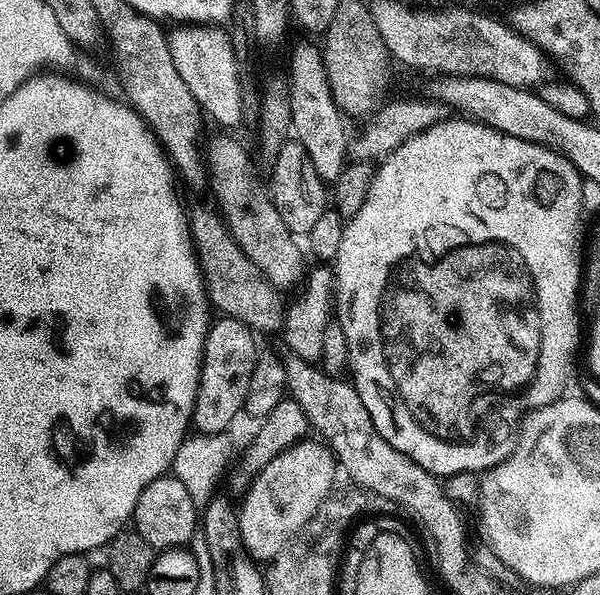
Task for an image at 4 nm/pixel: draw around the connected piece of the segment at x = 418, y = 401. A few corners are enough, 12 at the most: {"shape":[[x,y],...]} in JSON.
{"shape":[[436,121],[344,222],[375,430],[509,456],[581,337],[582,176]]}

